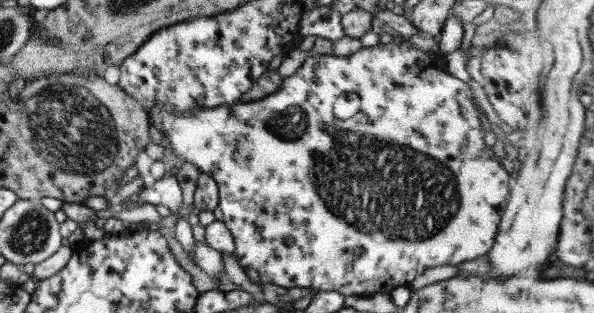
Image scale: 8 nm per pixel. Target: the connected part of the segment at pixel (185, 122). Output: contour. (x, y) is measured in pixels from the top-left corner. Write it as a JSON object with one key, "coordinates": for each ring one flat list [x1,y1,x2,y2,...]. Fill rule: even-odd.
{"coordinates":[[406,38,400,45,380,43,376,47,361,48,348,56,336,56,333,53,310,56,292,77,284,78,284,82,274,93,258,101,237,101,188,111,149,105,147,111,152,124,166,135,172,152,215,179,219,187,222,221,235,241,234,257,250,281,259,285,268,283,288,289,308,287,316,292,337,291,346,297,378,292,390,294,395,287,405,284,410,286,415,277,422,275,428,267,457,266,462,262,475,260,480,255,487,255,494,245,494,237,498,233,513,181,499,159,494,159,494,149,490,149,484,141,487,131,479,118,482,110,474,101,468,83,448,74,445,56,418,50],[420,227,428,229,426,237,424,233,420,233]]}

